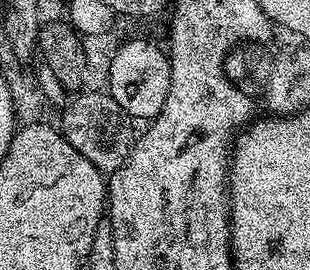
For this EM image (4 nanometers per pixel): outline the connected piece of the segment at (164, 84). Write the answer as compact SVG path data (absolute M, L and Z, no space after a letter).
M127 40L111 56L111 65L107 68L107 84L109 93L116 100L117 104L125 110L128 115L136 121L150 122L163 109L163 104L169 94L171 85L171 61L168 53L163 52L155 44L150 44L147 40Z

